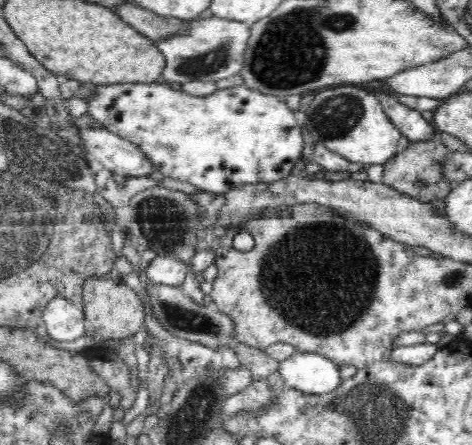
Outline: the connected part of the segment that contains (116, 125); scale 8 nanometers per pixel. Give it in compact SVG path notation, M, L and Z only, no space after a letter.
M167 82L163 83L127 83L121 85L97 85L91 92L88 98L84 98L87 104L86 114L89 114L93 120L96 120L101 126L109 132L118 134L125 140L130 140L139 147L145 156L151 161L152 173L160 172L164 178L173 178L173 180L181 180L181 182L189 182L195 188L203 192L212 192L215 194L224 194L239 188L241 185L255 184L255 183L272 183L279 181L286 176L291 175L291 169L294 164L307 155L307 144L305 139L307 137L305 129L300 126L295 119L295 115L291 108L280 99L278 95L271 95L259 90L253 90L250 87L242 84L239 86L229 87L225 90L217 89L217 92L206 97L191 96L182 91L181 88L175 85L169 85Z

